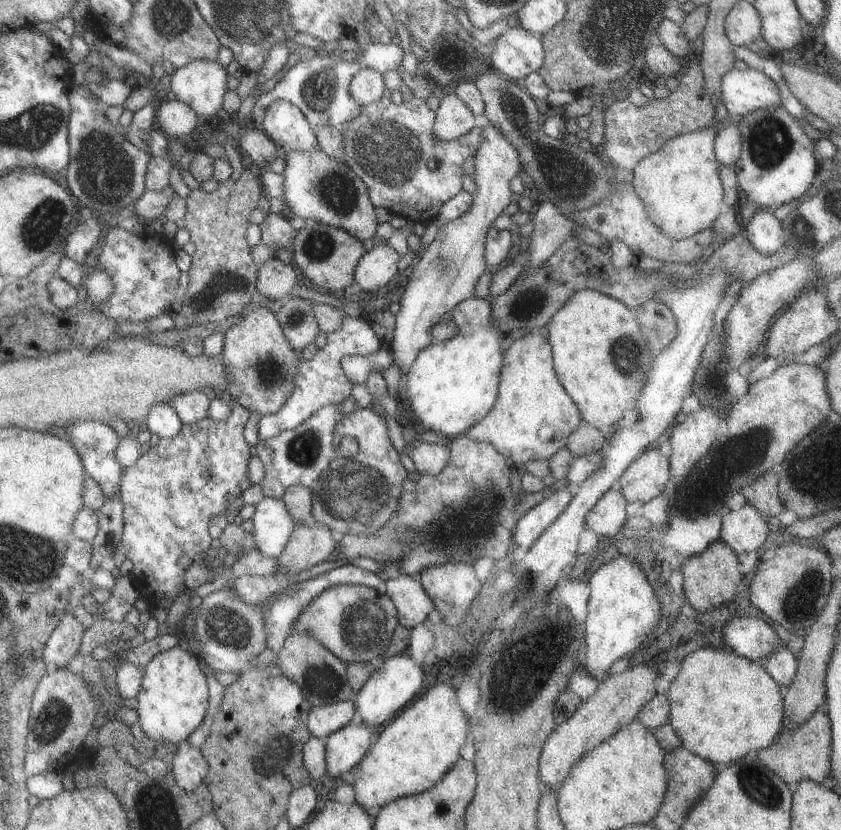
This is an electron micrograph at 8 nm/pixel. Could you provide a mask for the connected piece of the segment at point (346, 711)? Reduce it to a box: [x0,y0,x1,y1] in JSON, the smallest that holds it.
[306,698,355,738]

